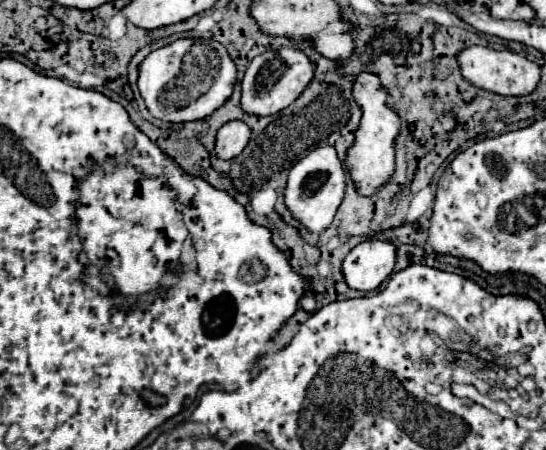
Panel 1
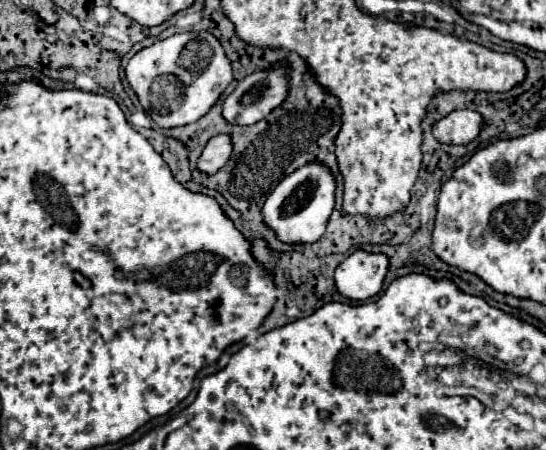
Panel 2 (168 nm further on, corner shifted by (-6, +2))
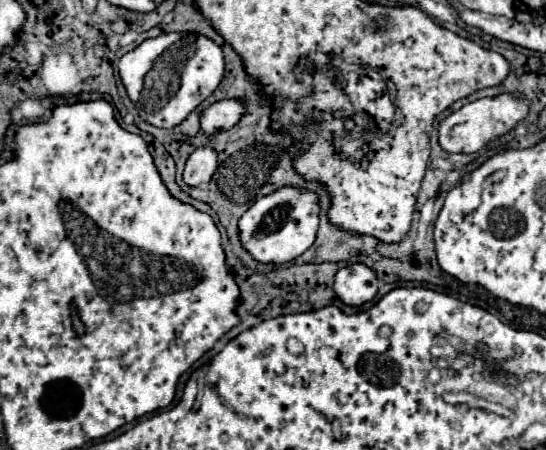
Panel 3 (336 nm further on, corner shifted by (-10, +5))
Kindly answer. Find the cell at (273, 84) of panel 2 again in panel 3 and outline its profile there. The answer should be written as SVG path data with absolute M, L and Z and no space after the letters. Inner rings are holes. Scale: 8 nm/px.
M242 98L220 100L220 102L212 104L208 110L204 110L204 114L200 118L202 130L206 134L216 134L216 132L228 130L240 122L244 112L246 112L246 108L244 108Z

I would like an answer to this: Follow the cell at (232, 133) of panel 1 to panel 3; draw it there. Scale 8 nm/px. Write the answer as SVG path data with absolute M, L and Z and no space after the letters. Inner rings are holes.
M198 148L190 154L184 168L184 182L190 186L200 186L208 182L218 168L218 156L214 148Z

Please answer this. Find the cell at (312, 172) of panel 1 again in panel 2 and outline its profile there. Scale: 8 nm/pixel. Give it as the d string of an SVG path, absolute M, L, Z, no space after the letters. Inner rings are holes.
M318 163L300 167L300 171L294 171L292 175L282 179L264 201L260 211L264 225L268 225L282 243L316 243L324 235L326 223L334 209L334 187L334 177L330 175L330 171L324 171L324 167L320 167Z

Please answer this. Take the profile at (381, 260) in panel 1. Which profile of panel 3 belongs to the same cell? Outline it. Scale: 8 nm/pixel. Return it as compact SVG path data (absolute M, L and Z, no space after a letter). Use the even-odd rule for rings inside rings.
M350 264L336 272L334 292L348 306L360 306L378 294L378 276L366 264Z

